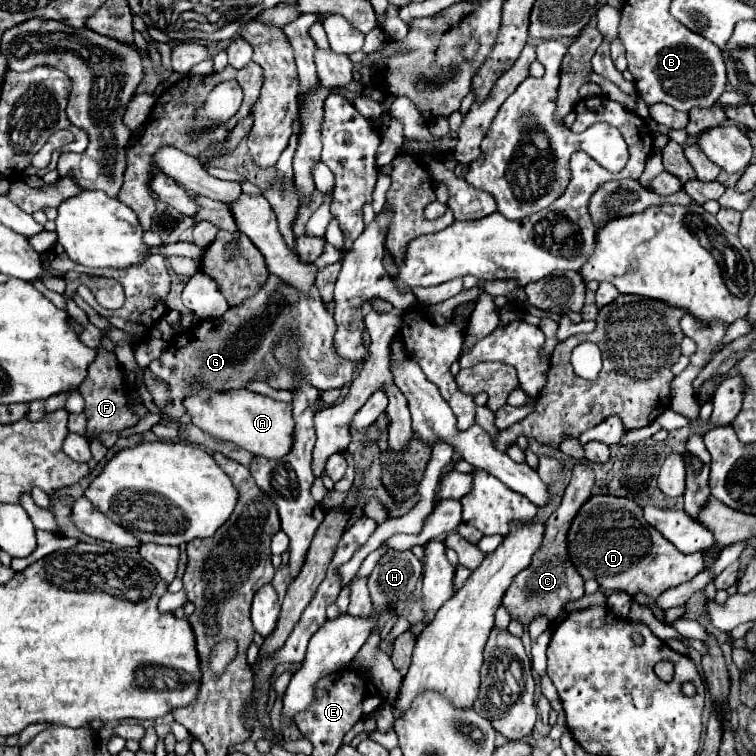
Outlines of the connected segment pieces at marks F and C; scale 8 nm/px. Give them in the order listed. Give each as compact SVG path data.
M66 298L66 304L68 304L68 314L70 318L78 320L80 324L84 324L84 332L80 334L80 340L90 346L90 348L96 348L98 350L98 356L96 360L88 366L88 376L84 378L84 382L78 386L78 392L82 394L86 406L84 406L84 414L86 414L86 438L96 438L104 432L114 432L114 430L124 430L124 428L130 428L138 422L138 416L134 416L130 410L128 410L128 390L126 390L126 384L120 376L120 366L118 366L118 360L112 352L106 352L102 346L100 346L100 338L102 338L102 330L98 330L96 326L92 326L88 322L88 316L84 310L80 310L74 300Z
M576 464L572 470L572 480L566 486L558 510L546 522L542 548L534 554L530 566L514 578L508 592L504 594L502 606L510 612L512 618L520 620L524 626L528 626L536 616L546 616L550 622L554 622L562 614L568 602L580 600L584 596L584 580L576 572L576 568L572 568L572 562L568 562L564 536L568 532L568 524L572 522L572 516L576 516L580 504L584 504L584 500L588 500L588 496L592 494L592 486L594 486L594 470L588 464Z

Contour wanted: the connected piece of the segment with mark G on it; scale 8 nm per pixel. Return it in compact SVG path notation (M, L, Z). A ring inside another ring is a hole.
M268 280L274 284L266 284L260 288L252 298L246 298L242 304L228 308L228 312L214 320L202 320L190 332L176 334L170 342L168 350L162 358L150 364L150 370L170 384L172 404L164 410L170 418L184 416L182 400L188 388L194 382L202 382L212 390L232 390L242 388L246 382L254 378L254 372L262 366L262 362L270 364L272 368L272 382L274 388L292 388L292 374L286 368L280 368L276 360L272 360L272 344L284 328L296 328L300 336L300 364L302 372L308 376L310 384L318 390L326 392L332 388L342 388L352 382L352 372L356 362L344 360L338 356L334 346L336 322L322 306L322 298L318 290L312 290L312 296L304 296L304 292L296 292L296 288L288 288L282 280Z

